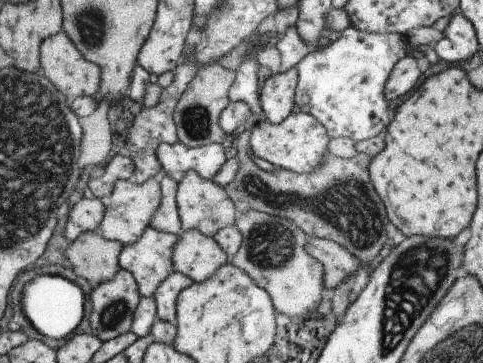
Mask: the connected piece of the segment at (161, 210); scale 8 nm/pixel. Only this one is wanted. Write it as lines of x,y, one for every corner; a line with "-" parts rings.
168,175
158,176
159,187
161,190
160,202
154,209
148,226
157,231
171,235
179,235
181,226
175,203
175,192
177,184

